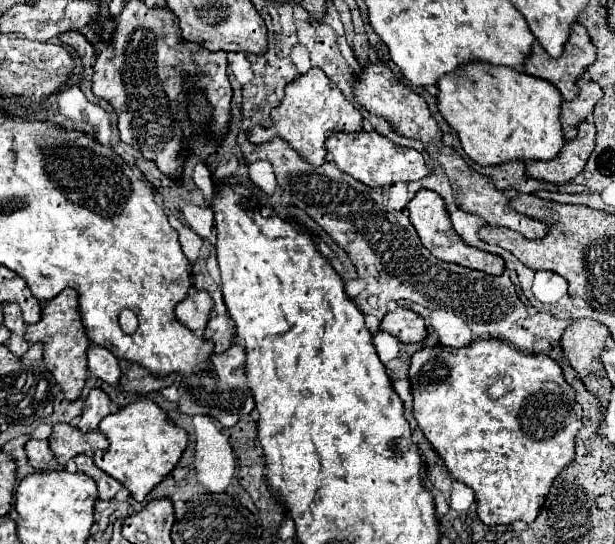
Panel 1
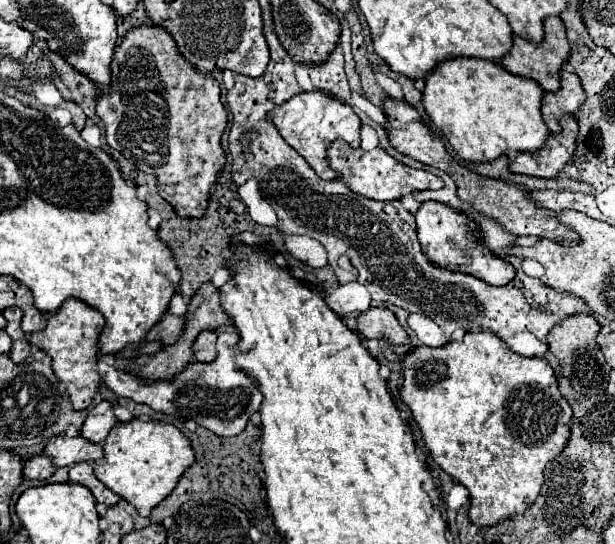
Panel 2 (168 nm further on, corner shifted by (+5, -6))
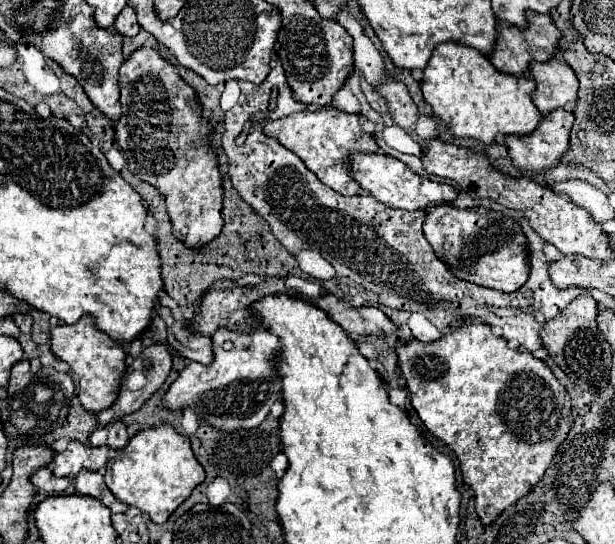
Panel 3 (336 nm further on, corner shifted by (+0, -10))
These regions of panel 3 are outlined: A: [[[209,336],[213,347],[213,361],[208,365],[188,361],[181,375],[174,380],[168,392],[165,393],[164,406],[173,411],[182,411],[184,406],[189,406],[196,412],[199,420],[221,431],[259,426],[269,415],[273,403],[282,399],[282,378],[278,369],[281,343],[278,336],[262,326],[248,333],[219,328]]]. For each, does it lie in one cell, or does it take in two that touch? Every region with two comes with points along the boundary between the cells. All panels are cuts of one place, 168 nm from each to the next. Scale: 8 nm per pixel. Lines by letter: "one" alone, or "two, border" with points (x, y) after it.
A: one

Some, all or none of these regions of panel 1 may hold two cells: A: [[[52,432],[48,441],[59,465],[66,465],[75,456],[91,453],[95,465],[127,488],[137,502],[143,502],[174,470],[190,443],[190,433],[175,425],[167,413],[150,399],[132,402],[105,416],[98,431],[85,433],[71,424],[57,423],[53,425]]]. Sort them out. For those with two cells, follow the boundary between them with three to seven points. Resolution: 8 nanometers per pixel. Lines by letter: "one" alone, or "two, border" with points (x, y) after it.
A: two, border (98, 431), (106, 437), (108, 445), (105, 448), (90, 452)

